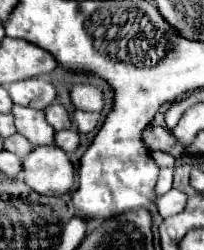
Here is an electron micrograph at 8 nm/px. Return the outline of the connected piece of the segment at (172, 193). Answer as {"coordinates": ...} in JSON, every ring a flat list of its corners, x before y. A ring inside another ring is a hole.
{"coordinates":[[170,189,162,197,158,197,158,201,156,201,156,209,164,219,180,213,184,209,184,205,186,205,186,195,178,189]]}

